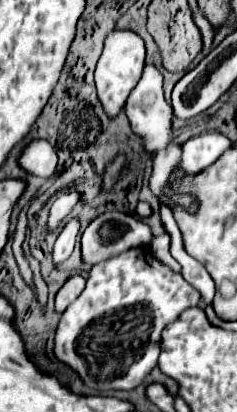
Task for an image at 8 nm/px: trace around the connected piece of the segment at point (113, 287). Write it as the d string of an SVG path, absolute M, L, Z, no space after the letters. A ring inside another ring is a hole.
M131 248L105 262L95 264L89 270L87 286L81 296L63 312L55 336L55 356L69 364L83 382L95 390L133 390L139 386L145 376L157 366L159 358L159 340L161 330L179 318L187 308L197 306L199 292L185 282L181 274L167 270L159 260L153 258L149 248Z

